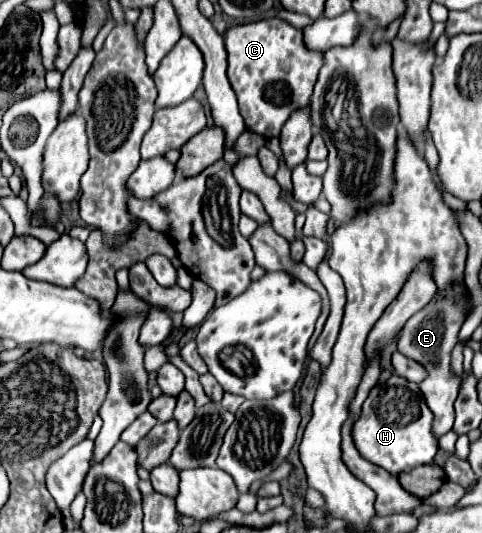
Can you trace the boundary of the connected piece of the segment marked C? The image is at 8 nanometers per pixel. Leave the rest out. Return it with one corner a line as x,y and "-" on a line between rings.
268,18
260,22
248,22
248,24
238,24
232,26
226,36
226,50
228,50
228,80
232,84
232,90
236,92
240,114
246,122
246,128
250,132
256,132
260,136
280,136
280,130
288,116
296,110
302,108
304,104
310,102
312,88
316,84
318,72
324,64
324,52
310,50
304,44
304,34
302,30
294,28
286,20
280,18

